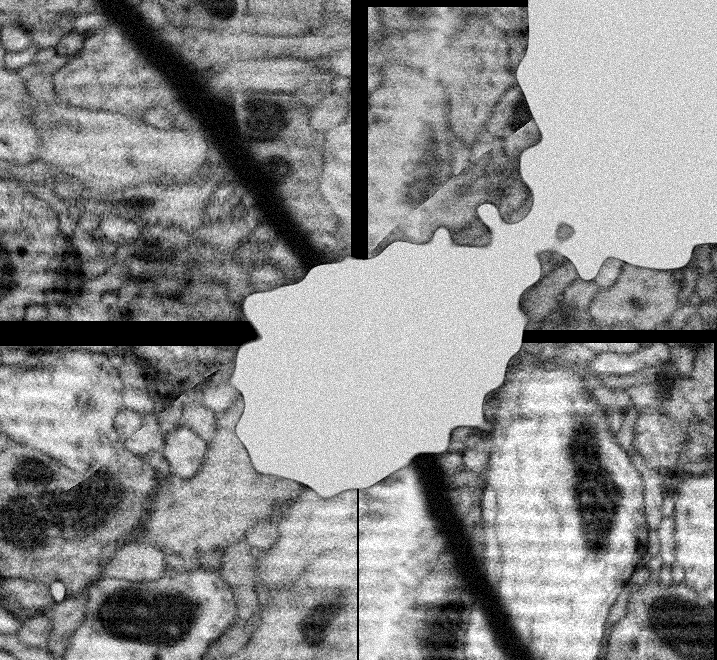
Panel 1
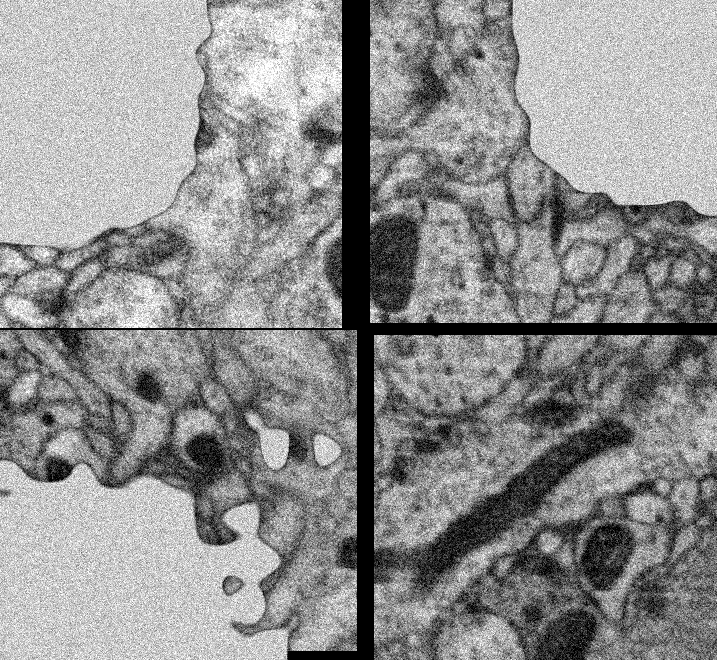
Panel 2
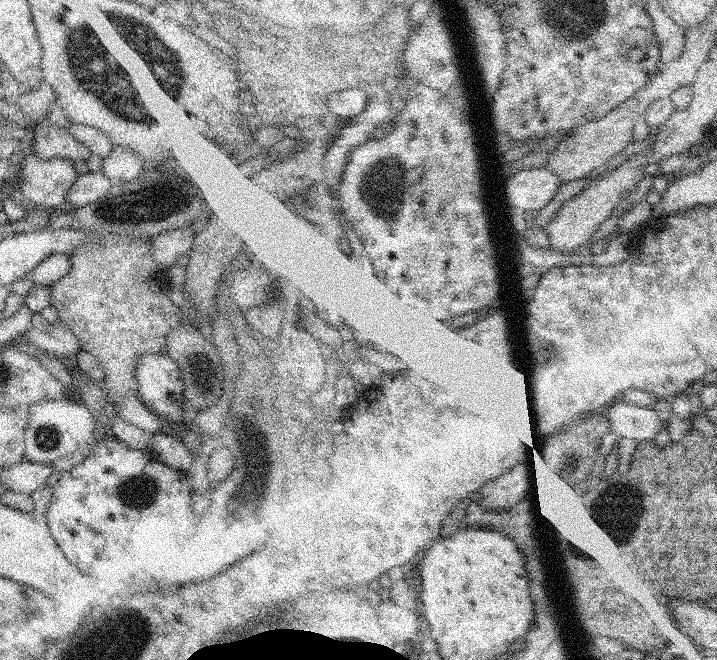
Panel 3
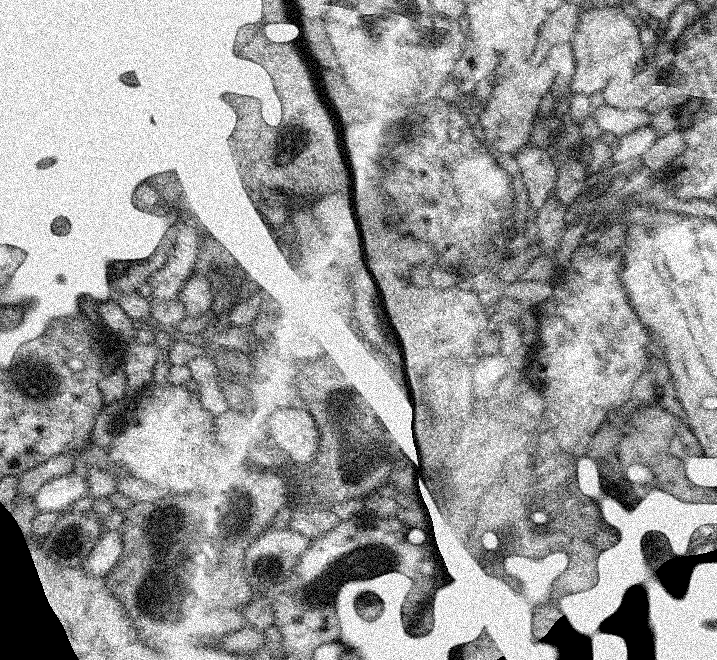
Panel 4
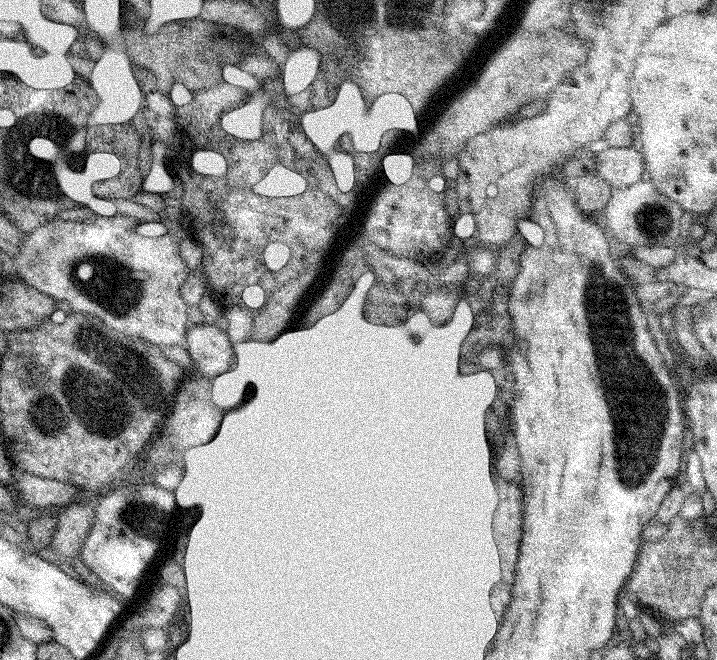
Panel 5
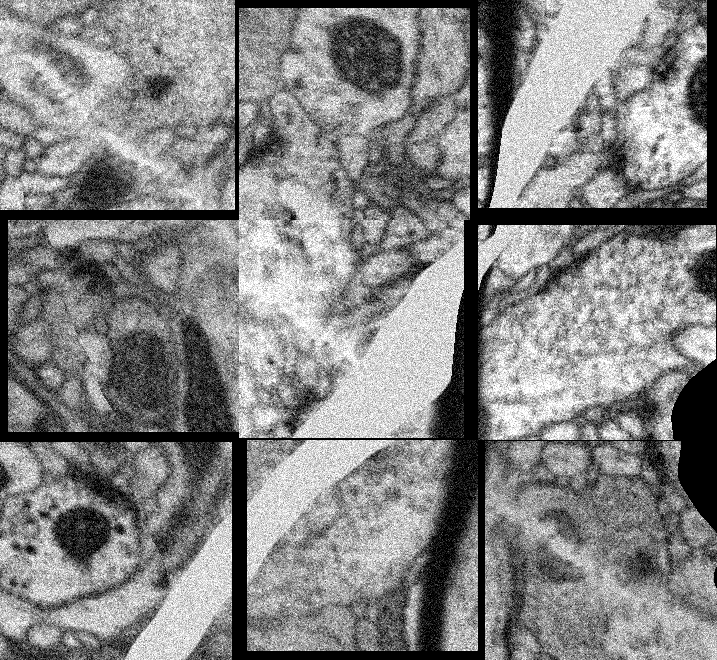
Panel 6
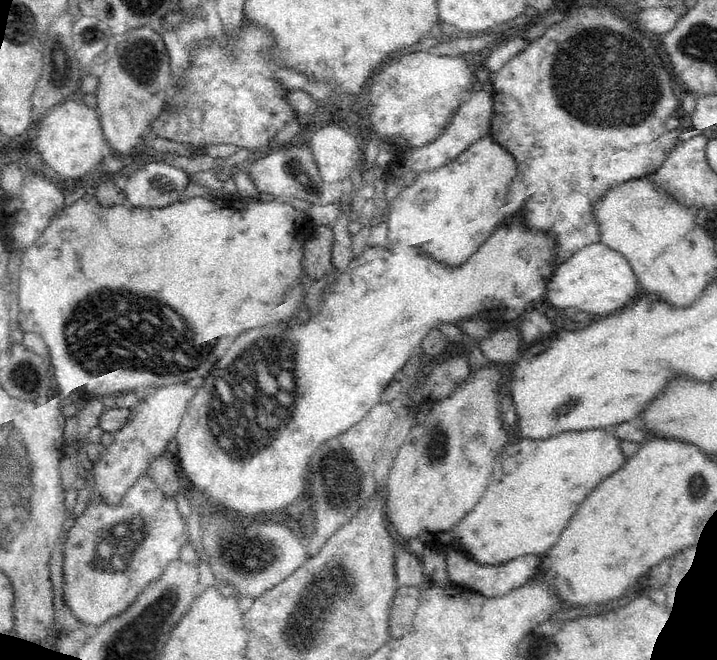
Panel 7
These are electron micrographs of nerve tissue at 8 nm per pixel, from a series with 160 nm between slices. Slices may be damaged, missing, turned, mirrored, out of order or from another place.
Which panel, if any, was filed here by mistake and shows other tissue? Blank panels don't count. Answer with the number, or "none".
7

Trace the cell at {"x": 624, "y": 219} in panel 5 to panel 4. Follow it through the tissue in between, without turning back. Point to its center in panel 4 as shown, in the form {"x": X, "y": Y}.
{"x": 607, "y": 45}

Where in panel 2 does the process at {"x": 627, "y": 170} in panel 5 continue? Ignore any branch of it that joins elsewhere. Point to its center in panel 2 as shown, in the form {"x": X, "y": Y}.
{"x": 585, "y": 261}

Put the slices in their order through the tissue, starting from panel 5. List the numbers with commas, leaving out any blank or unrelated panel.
5, 1, 4, 6, 3, 2

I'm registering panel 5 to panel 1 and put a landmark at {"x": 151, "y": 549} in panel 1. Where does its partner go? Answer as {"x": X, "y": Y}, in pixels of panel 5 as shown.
{"x": 177, "y": 451}

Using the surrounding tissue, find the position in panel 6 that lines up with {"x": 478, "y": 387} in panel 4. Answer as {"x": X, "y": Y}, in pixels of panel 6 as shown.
{"x": 252, "y": 417}

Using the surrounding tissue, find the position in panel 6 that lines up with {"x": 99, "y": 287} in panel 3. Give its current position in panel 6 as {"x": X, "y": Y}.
{"x": 59, "y": 303}

